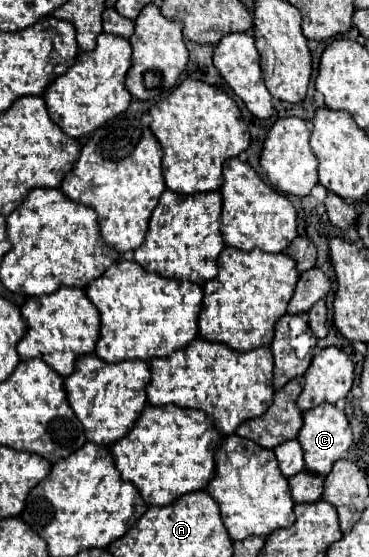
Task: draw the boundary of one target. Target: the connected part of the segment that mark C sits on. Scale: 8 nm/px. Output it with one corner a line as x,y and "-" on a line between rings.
319,404
317,408
303,412
303,428
299,430
297,440
305,452
307,470
313,474
319,474
319,476
329,474
333,462
339,460
343,456
343,452
347,452
347,448
353,444
351,426
347,422
345,412
337,410
333,404

